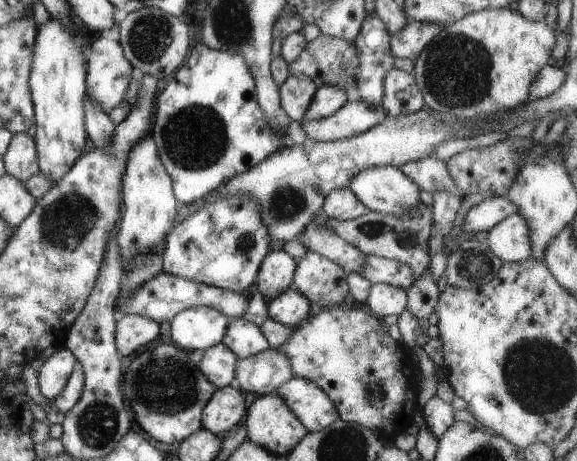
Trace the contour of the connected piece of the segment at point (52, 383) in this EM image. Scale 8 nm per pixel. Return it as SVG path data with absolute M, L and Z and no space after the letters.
M65 346L57 349L41 366L38 375L38 384L43 396L51 403L62 394L71 373L76 358Z

